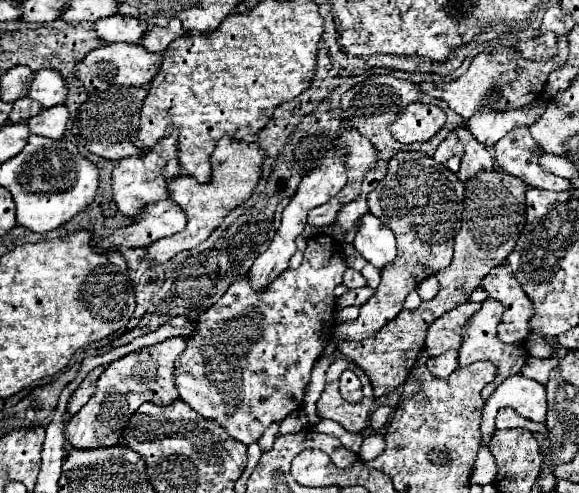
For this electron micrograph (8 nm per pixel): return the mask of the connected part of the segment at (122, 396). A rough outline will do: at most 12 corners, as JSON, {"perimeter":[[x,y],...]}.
{"perimeter":[[184,338],[112,362],[66,424],[78,450],[116,446],[144,402],[178,400]]}

